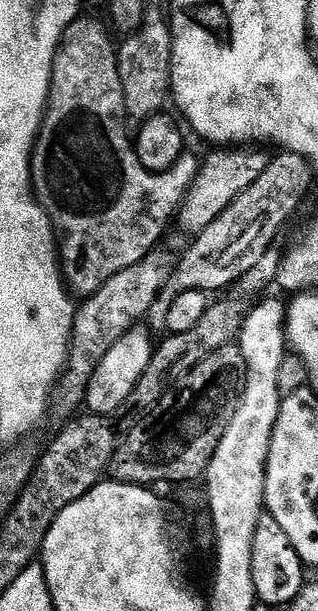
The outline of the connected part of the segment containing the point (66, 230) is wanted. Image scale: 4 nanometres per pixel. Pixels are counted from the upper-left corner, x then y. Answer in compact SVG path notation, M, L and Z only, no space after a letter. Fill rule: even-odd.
M78 18L66 29L61 47L56 49L53 58L49 102L41 117L41 128L33 141L33 190L56 231L63 237L59 244L63 274L72 291L81 298L95 295L107 278L135 266L158 247L157 239L164 234L165 223L175 216L189 191L185 180L192 184L199 176L193 171L194 160L185 160L185 164L177 168L177 176L169 176L165 170L151 170L145 176L149 168L138 156L131 132L129 136L125 129L127 113L123 82L119 78L117 48L115 40L113 44L109 37L110 29L106 28L97 20ZM156 174L161 180L153 180Z

